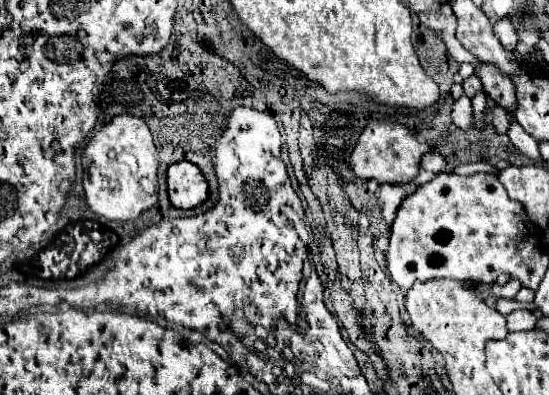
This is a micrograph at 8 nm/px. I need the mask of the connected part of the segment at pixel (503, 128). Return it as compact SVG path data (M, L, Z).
M494 107L494 109L492 109L490 125L492 125L496 131L506 133L508 127L510 127L510 119L512 119L512 117L514 117L514 115L510 115L506 109L502 109L502 107Z

